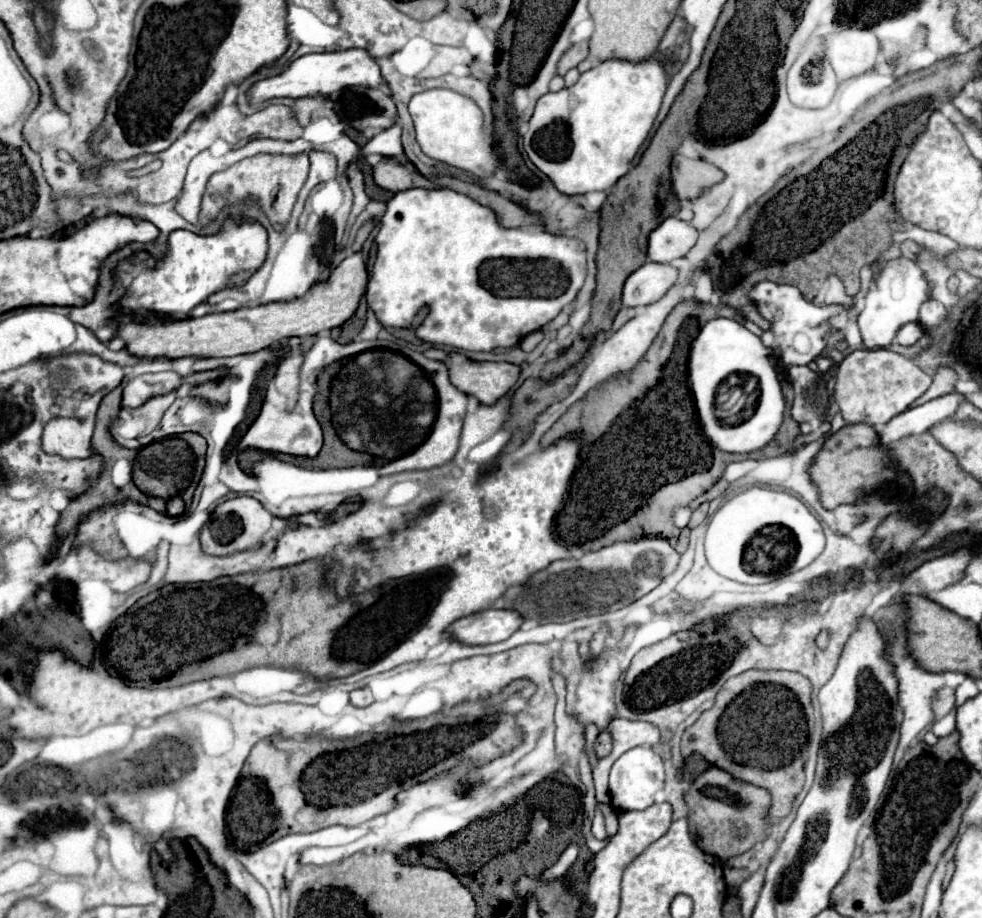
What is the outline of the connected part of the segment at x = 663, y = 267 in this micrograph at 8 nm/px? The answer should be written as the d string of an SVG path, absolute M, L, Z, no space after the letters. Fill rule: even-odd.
M647 262L633 272L623 288L623 306L645 306L657 302L675 284L679 270L671 264Z

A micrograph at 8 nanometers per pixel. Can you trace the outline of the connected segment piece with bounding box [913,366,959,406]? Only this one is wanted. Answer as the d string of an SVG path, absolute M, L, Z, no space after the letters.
M939 366L935 370L935 374L933 374L933 384L929 386L929 390L913 406L919 406L919 404L925 404L925 402L929 402L933 398L941 398L945 394L951 394L955 390L957 380L959 380L959 376L957 376L957 372L953 368Z

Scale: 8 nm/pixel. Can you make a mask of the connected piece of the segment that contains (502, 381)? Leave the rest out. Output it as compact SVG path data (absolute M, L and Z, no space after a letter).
M449 354L451 384L475 396L481 404L495 404L519 378L519 366L509 362L473 362L463 354Z

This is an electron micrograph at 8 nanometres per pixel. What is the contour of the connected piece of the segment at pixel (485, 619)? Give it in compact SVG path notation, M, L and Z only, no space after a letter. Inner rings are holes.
M483 610L451 624L449 632L463 644L493 644L507 640L521 628L525 618L517 610Z

